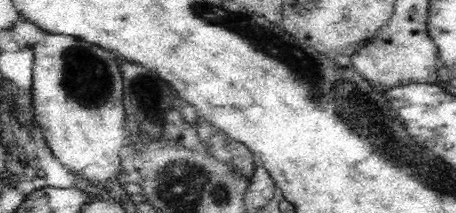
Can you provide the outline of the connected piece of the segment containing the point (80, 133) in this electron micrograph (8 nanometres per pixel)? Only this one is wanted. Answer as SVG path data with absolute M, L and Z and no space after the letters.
M42 32L31 46L32 98L37 121L43 136L56 158L78 178L102 182L114 179L119 171L120 148L129 133L123 107L122 78L114 54L97 44L90 44L75 36Z

